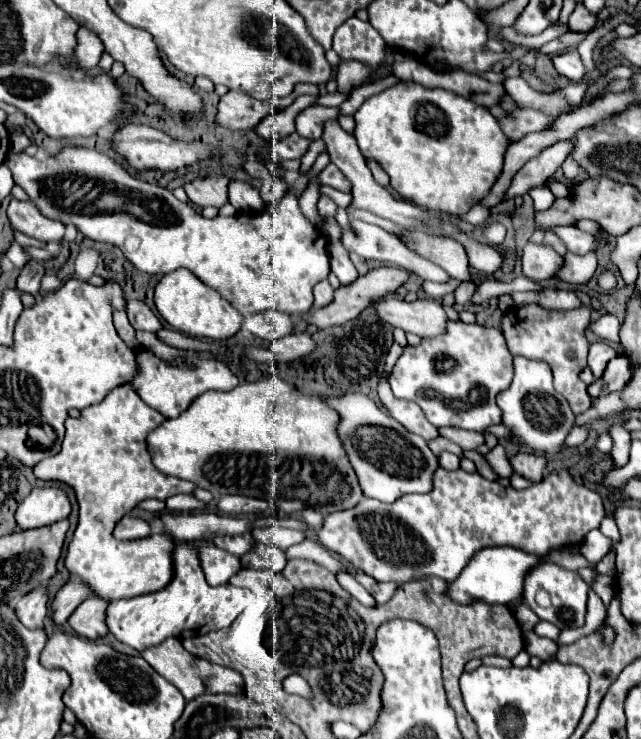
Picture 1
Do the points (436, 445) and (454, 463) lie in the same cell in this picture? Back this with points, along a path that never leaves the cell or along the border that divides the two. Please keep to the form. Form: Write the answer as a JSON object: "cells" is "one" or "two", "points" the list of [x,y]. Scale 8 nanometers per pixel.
{"cells":"two","points":[[438,457],[442,452],[445,451],[454,453],[456,454],[456,456],[461,457]]}

